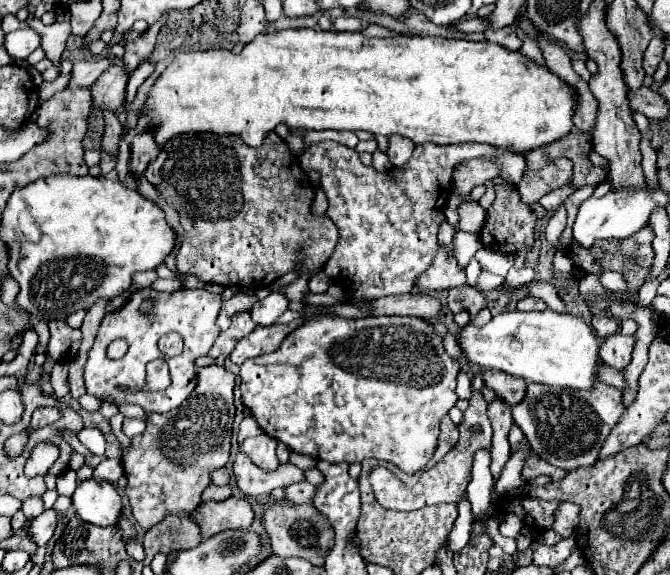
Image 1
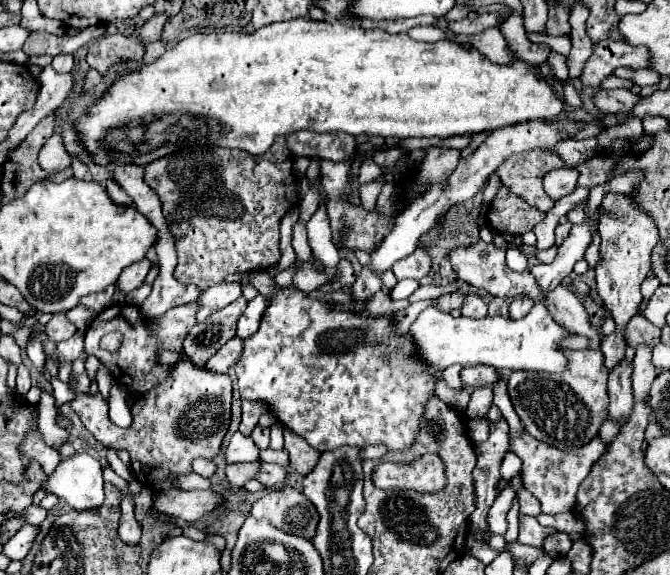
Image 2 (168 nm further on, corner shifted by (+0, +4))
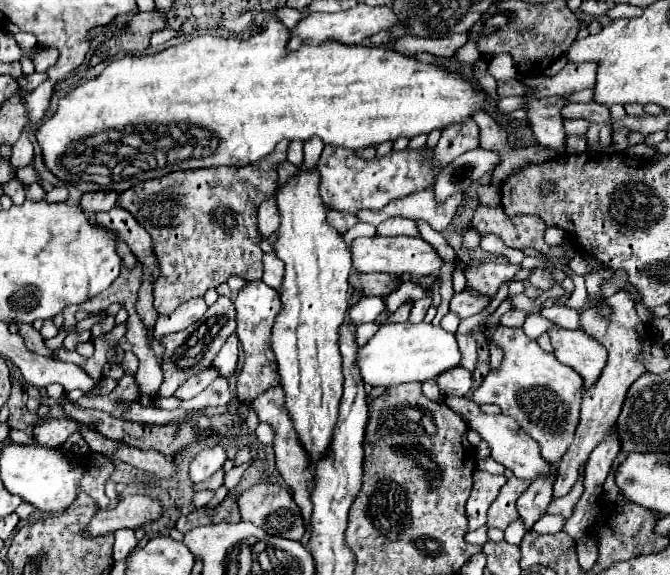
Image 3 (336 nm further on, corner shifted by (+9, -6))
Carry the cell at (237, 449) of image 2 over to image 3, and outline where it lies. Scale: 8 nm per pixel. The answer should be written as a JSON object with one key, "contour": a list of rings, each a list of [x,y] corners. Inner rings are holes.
{"contour":[[[214,446],[214,448],[202,450],[190,464],[192,482],[208,480],[214,472],[218,472],[224,466],[226,460],[228,460],[228,456],[226,456],[226,450],[222,446]]]}

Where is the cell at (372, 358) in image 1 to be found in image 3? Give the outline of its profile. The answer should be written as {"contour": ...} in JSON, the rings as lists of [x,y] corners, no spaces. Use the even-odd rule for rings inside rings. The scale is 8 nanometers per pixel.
{"contour":[[[254,280],[248,282],[248,286],[236,294],[234,306],[236,306],[236,322],[238,322],[236,334],[244,348],[244,366],[236,374],[234,396],[238,398],[238,402],[252,402],[266,390],[280,386],[278,362],[272,350],[272,326],[282,310],[282,300],[274,288],[266,286],[262,280]]]}

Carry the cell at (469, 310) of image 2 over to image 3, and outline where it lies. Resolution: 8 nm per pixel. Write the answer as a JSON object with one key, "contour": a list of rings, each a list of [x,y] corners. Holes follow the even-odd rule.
{"contour":[[[468,332],[468,334],[456,334],[456,340],[458,340],[458,346],[460,346],[462,354],[464,354],[462,366],[472,372],[474,366],[476,366],[476,340],[474,340],[472,332]]]}

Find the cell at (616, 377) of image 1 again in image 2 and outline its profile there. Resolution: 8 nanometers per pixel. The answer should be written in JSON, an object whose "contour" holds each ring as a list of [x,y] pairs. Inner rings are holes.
{"contour":[[[572,335],[562,342],[564,348],[571,350],[589,349],[589,341],[583,336]]]}

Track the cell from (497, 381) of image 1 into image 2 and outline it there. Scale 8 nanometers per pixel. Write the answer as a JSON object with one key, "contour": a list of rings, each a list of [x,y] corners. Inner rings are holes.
{"contour":[[[477,364],[477,366],[465,366],[461,370],[461,382],[463,382],[463,386],[473,386],[473,388],[493,386],[497,380],[499,380],[497,370],[495,368],[485,368],[481,364]]]}

